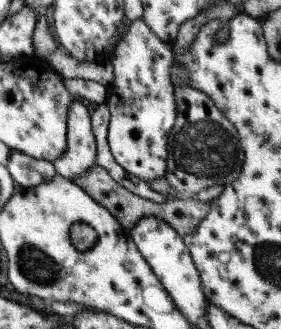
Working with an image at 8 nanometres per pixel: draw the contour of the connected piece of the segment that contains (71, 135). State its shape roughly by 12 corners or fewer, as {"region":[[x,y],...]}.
{"region":[[70,102],[66,148],[55,174],[72,180],[94,166],[88,108]]}

